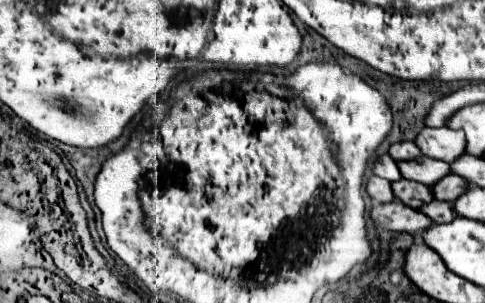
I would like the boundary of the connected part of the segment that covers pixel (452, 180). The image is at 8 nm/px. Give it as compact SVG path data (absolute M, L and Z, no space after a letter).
M446 175L444 179L440 179L432 191L434 197L440 201L456 201L460 197L460 193L464 193L468 189L468 181L460 179L460 175Z

